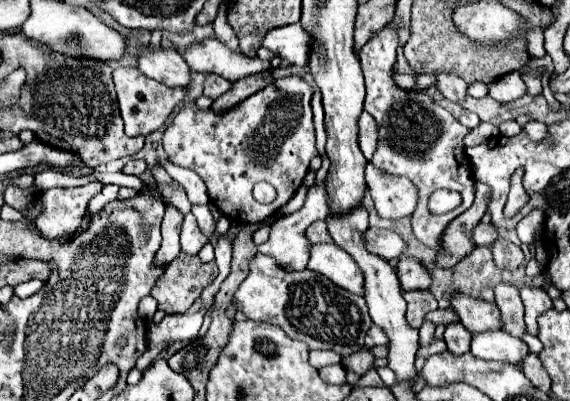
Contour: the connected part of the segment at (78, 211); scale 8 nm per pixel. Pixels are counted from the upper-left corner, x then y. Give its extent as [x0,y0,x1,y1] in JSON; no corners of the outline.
[36,180,102,238]

